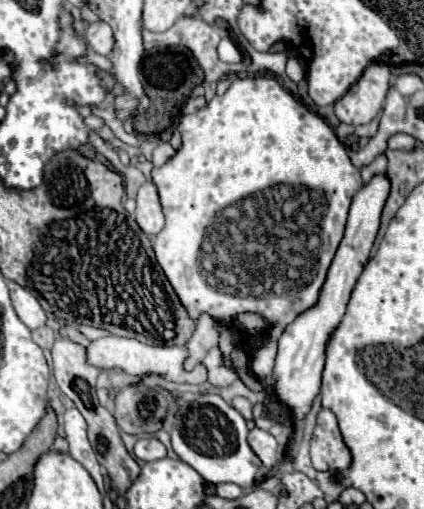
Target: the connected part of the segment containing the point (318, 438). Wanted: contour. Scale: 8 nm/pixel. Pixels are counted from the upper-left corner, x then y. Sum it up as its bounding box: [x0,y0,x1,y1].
[310,408,352,472]

